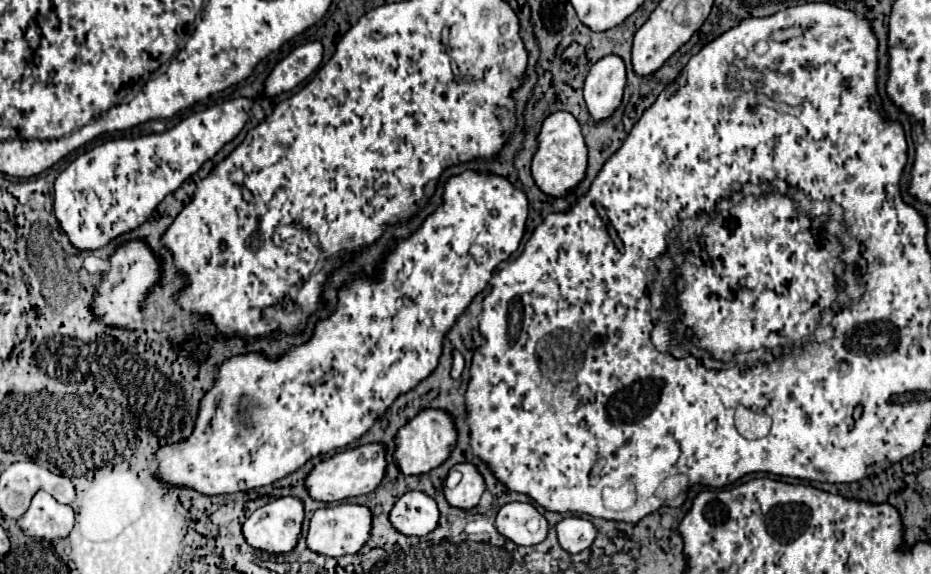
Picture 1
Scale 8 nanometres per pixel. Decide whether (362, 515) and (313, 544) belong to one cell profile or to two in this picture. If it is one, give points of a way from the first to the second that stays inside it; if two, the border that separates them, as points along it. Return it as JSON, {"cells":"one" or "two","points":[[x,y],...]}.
{"cells":"one","points":[[338,536]]}

